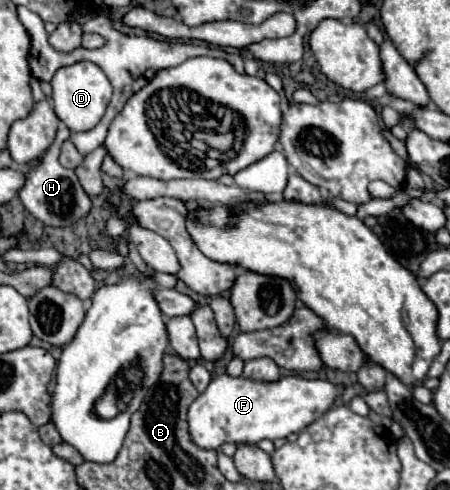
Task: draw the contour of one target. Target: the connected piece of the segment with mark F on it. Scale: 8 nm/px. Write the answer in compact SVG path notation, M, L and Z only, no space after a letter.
M220 375L210 381L204 393L200 393L188 407L190 439L202 447L218 451L222 443L258 443L262 439L280 439L292 433L300 433L304 427L320 419L332 409L334 399L344 387L332 385L322 379L302 379L298 375L284 377L274 383L260 383L244 377Z

